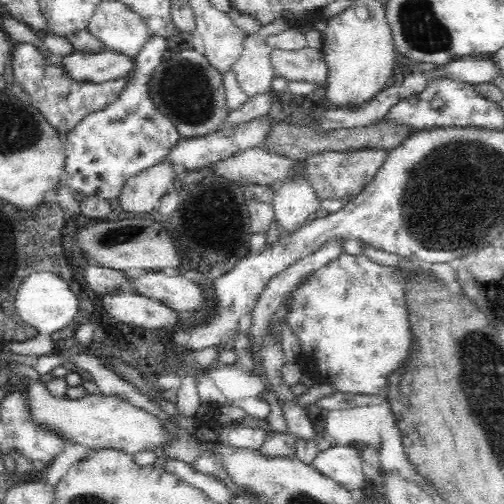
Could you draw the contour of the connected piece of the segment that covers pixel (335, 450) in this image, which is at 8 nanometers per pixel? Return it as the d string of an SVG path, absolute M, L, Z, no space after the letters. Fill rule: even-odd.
M332 444L326 450L319 451L313 467L336 481L340 487L355 493L363 490L367 478L363 471L364 463L362 453L356 447Z

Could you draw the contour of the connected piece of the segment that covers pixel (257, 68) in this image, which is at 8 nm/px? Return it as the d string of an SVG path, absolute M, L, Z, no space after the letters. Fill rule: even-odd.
M276 20L268 26L261 26L258 31L245 38L243 51L231 69L239 88L248 98L271 88L273 74L268 64L270 47L264 42L264 38L287 29L290 26L284 20Z

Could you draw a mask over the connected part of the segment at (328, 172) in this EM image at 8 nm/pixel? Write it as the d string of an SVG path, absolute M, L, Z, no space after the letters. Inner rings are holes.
M364 149L355 151L322 151L304 161L304 169L310 175L310 184L318 200L336 200L348 204L361 194L362 190L374 180L378 170L386 162L389 150Z

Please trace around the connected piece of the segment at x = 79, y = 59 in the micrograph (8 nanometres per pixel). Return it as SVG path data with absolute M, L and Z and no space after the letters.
M109 48L98 52L74 51L62 63L76 81L96 83L128 78L135 66L134 56Z

